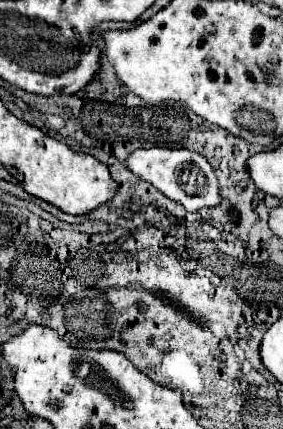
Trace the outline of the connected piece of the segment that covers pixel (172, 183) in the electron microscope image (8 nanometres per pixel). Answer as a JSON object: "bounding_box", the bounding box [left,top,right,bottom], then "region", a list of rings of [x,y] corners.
{"bounding_box":[127,147,219,211],"region":[[[153,147],[153,149],[137,149],[127,159],[127,169],[151,183],[169,199],[181,203],[187,211],[199,211],[203,207],[215,207],[219,203],[219,189],[217,179],[207,163],[207,159],[189,149],[169,149],[169,147]]]}

